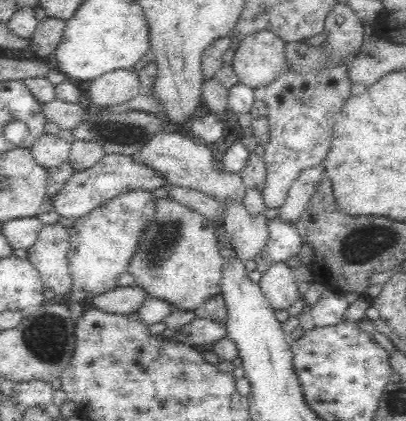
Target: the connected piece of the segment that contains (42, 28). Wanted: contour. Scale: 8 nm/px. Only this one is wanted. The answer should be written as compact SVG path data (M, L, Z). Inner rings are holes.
M45 17L38 22L38 26L29 38L30 56L51 60L59 41L62 39L66 22L57 18Z

